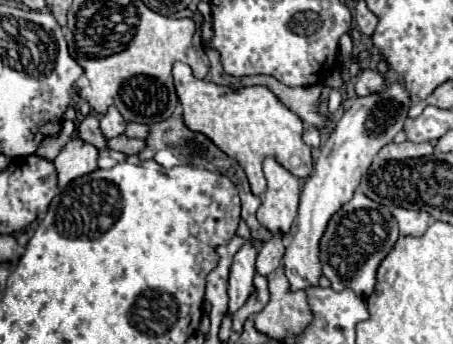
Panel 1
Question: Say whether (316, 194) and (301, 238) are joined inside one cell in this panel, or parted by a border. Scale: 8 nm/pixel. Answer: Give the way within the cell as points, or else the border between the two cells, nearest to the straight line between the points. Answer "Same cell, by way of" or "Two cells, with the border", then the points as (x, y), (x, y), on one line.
Same cell, by way of (307, 215)

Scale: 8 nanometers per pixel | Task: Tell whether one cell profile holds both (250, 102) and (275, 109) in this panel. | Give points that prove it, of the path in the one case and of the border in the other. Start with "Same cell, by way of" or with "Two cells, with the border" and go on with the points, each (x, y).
Same cell, by way of (269, 113)

